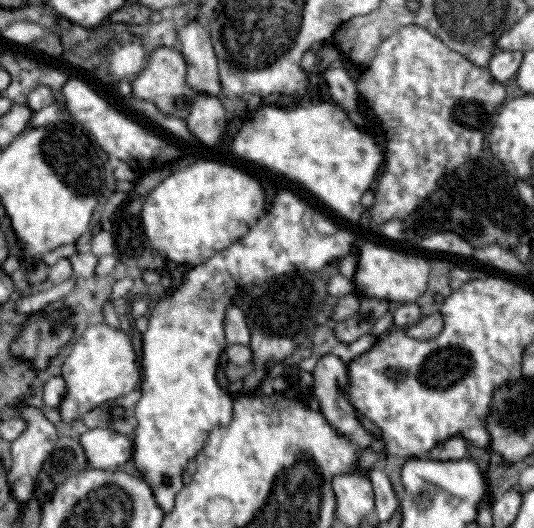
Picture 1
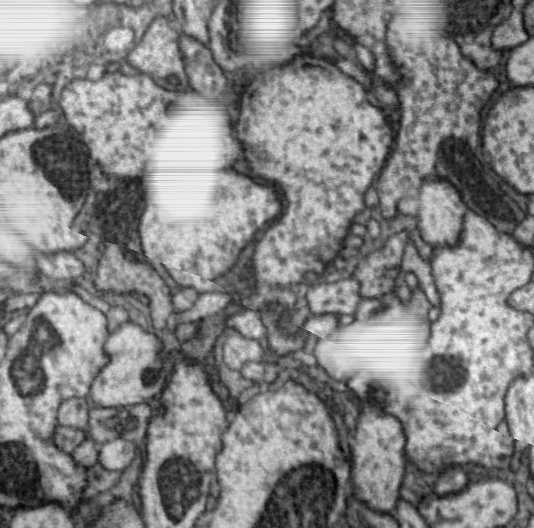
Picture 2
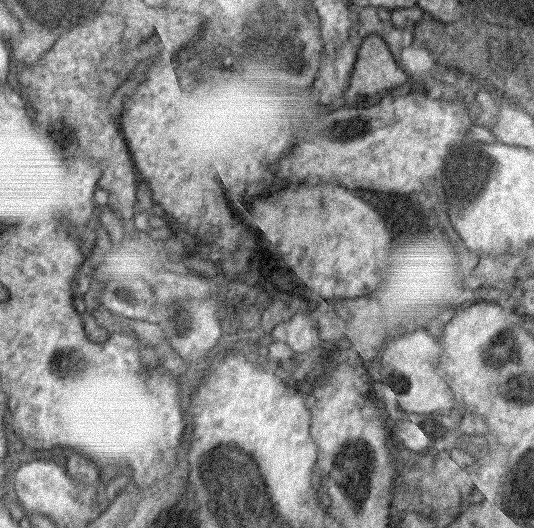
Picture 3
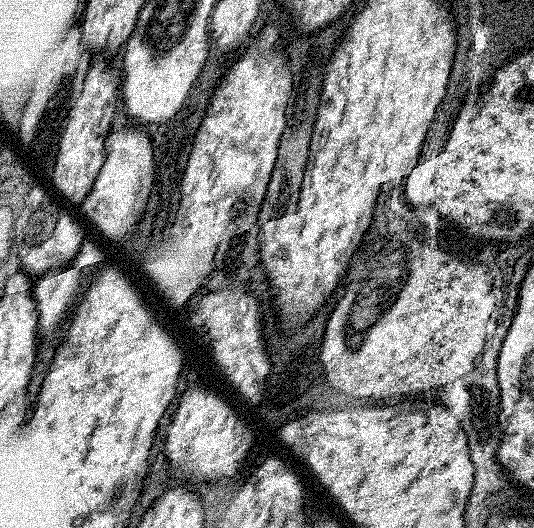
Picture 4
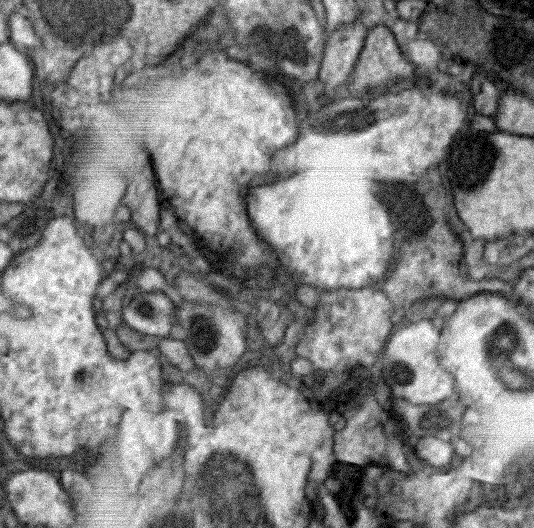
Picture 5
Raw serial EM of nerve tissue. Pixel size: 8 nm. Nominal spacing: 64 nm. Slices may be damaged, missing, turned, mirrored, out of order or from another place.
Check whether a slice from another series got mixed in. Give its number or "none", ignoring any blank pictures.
4

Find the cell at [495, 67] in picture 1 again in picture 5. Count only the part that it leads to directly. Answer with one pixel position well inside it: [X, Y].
[20, 30]

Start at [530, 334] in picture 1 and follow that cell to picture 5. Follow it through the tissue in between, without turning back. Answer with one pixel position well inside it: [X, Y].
[54, 398]

